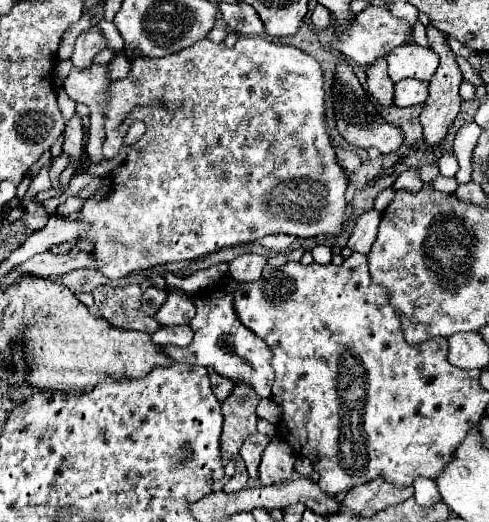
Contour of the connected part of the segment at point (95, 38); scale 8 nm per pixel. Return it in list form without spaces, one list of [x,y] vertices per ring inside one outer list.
[[[92,27],[90,31],[84,31],[78,35],[72,51],[72,63],[76,67],[90,67],[92,59],[106,47],[106,37],[100,33],[98,27]]]

